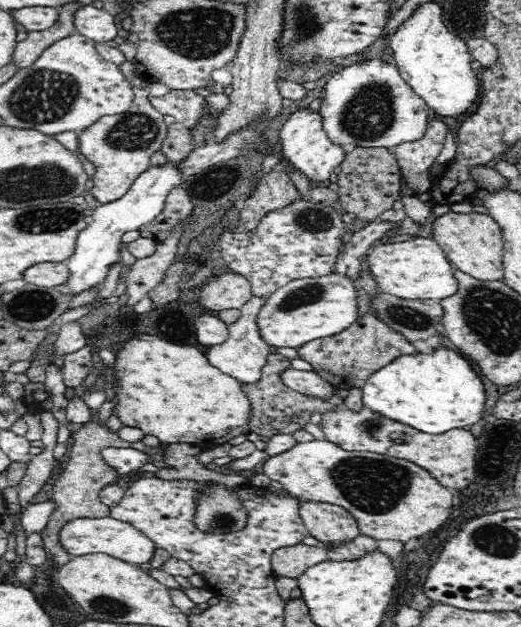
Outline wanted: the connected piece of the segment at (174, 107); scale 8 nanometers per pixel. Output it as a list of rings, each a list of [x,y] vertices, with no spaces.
[[[170,90],[161,97],[152,97],[152,105],[161,114],[174,116],[178,123],[192,129],[204,113],[204,97],[195,91]]]

